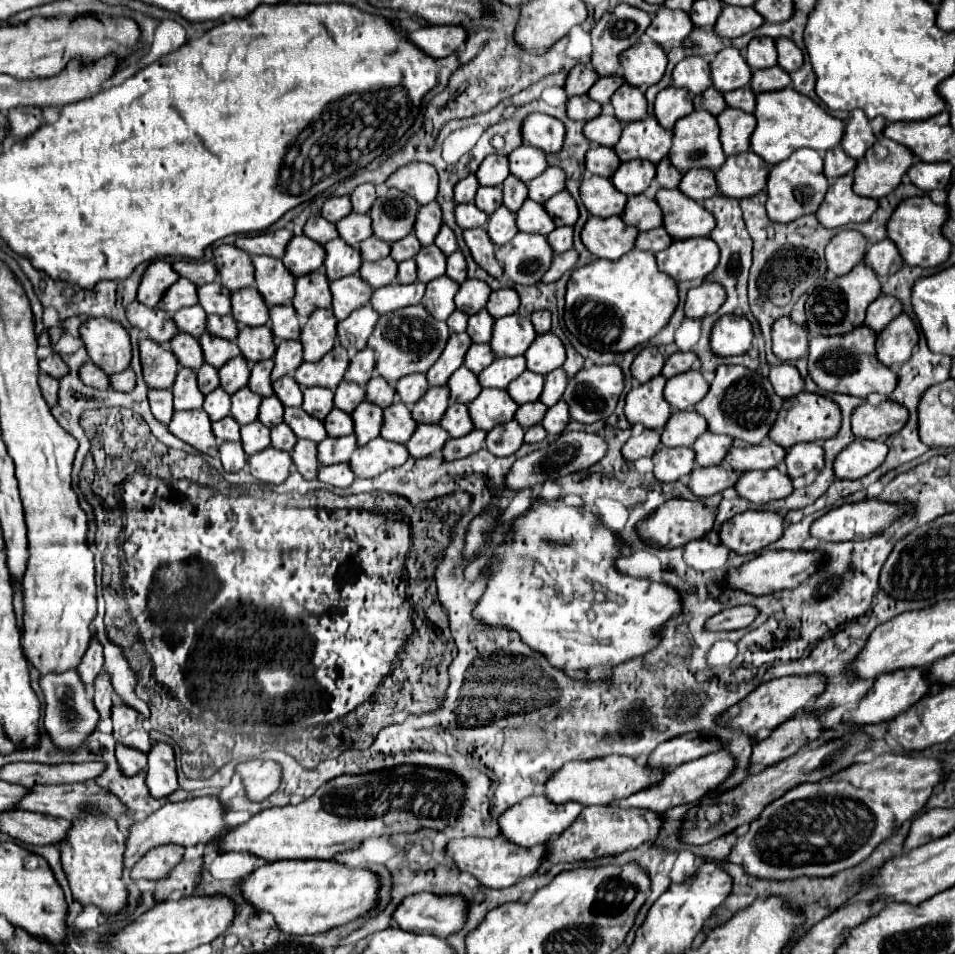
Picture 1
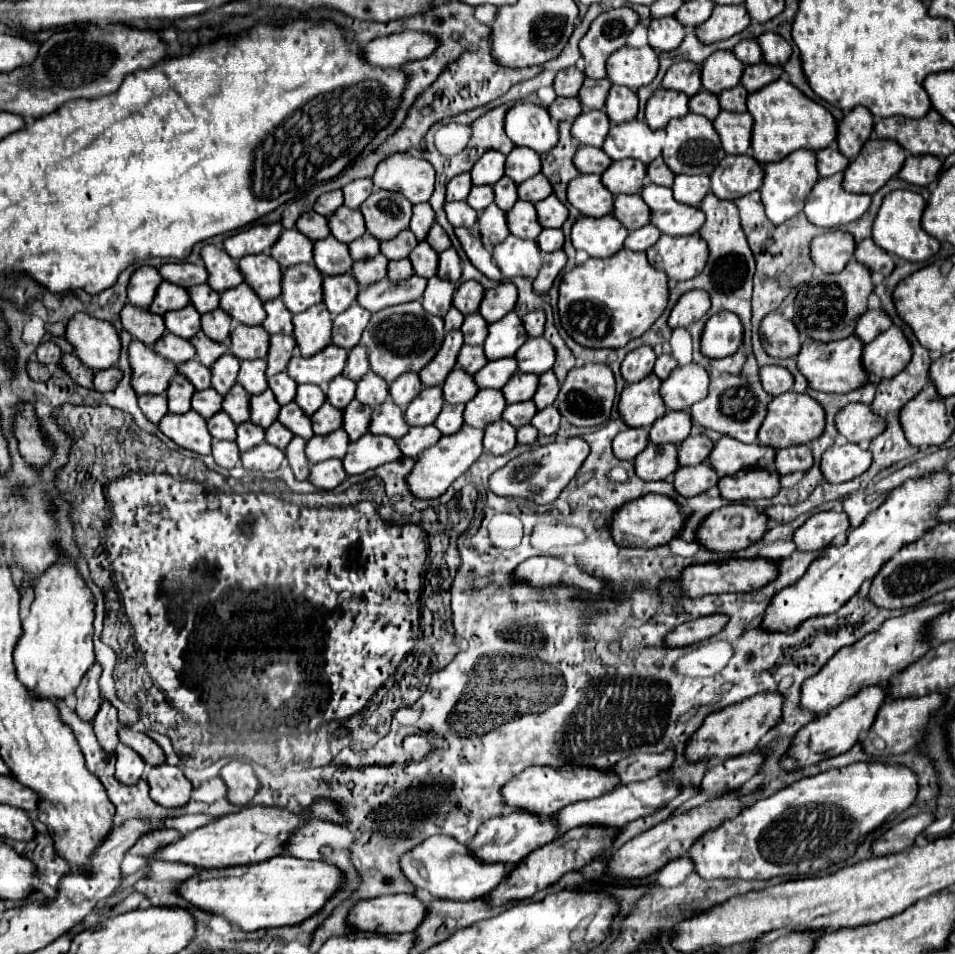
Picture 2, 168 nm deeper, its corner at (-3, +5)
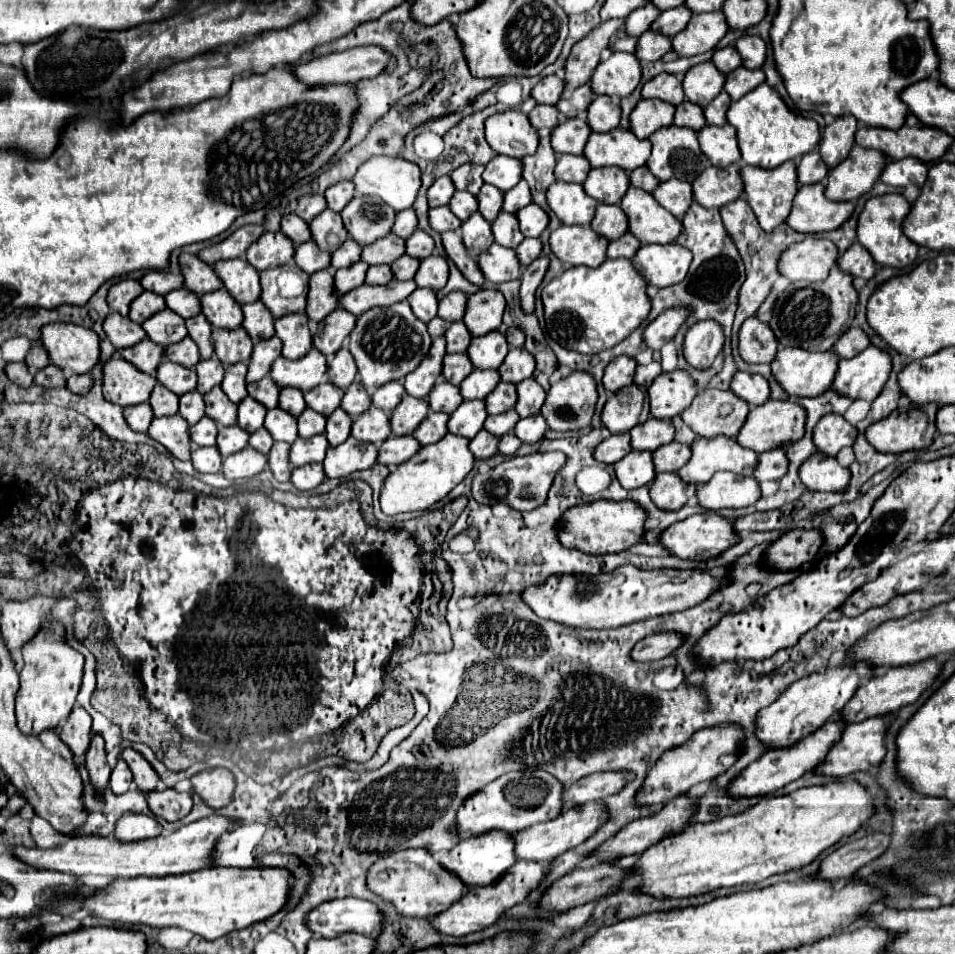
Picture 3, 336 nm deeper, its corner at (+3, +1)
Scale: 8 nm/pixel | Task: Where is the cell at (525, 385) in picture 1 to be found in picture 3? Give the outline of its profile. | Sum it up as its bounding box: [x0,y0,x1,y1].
[486,382,518,414]

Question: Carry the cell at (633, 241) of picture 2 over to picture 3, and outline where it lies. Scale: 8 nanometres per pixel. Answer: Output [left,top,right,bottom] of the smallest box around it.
[608,232,642,258]

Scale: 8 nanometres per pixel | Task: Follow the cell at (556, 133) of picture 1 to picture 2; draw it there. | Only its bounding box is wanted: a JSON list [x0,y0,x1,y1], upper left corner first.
[504,102,558,154]

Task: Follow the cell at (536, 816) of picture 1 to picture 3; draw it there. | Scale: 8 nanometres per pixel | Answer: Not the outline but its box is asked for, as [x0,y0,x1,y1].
[440,830,516,886]

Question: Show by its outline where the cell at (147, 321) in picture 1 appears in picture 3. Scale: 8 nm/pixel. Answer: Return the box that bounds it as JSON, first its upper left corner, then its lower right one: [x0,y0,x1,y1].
[104,312,146,350]

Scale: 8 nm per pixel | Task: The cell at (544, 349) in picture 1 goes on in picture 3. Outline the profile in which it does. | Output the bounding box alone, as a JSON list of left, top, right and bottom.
[498,348,536,384]

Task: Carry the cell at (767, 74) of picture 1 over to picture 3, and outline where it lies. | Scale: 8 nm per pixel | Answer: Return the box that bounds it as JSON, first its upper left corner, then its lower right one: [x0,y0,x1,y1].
[724,66,766,100]

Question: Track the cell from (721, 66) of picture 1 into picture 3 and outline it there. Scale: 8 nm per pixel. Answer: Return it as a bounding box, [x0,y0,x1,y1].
[684,62,726,108]

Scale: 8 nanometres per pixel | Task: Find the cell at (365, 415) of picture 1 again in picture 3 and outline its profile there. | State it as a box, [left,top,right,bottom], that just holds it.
[326,408,352,446]

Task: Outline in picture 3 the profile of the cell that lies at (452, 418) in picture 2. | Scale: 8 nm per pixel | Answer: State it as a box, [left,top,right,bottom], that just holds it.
[414,412,448,444]

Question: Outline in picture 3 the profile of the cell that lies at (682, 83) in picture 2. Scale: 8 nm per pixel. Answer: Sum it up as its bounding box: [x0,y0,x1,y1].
[642,74,684,106]

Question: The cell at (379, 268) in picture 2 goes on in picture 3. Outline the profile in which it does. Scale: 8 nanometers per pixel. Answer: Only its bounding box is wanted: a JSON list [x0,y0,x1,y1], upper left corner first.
[334,262,370,294]

